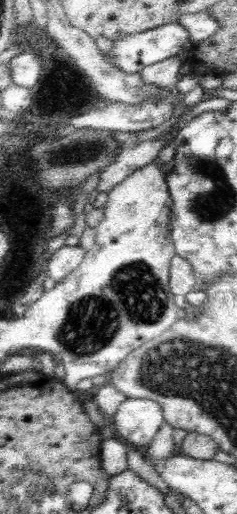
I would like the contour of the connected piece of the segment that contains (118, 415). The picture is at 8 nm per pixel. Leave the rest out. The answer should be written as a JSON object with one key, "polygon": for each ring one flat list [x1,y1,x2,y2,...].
{"polygon":[[125,399,108,421,119,441,144,451,161,429,164,418,160,406,147,399]]}

